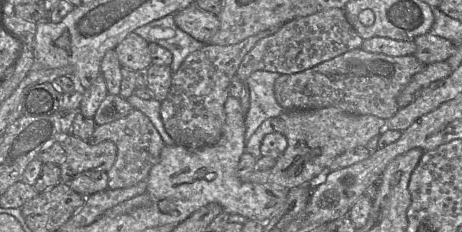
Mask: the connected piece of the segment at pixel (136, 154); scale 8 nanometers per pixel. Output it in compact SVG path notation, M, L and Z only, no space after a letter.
M138 109L132 110L127 116L114 122L97 125L88 142L97 145L104 141L112 141L117 147L117 158L107 172L108 189L128 188L145 181L165 146L151 120Z

